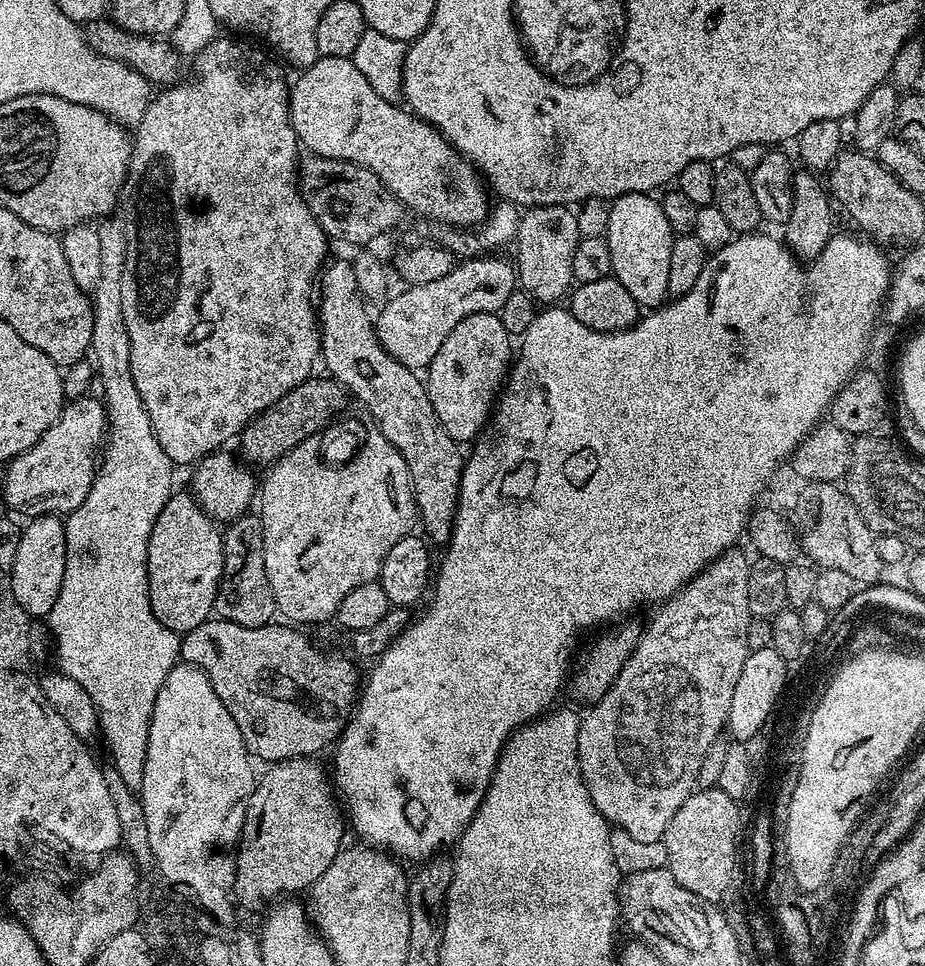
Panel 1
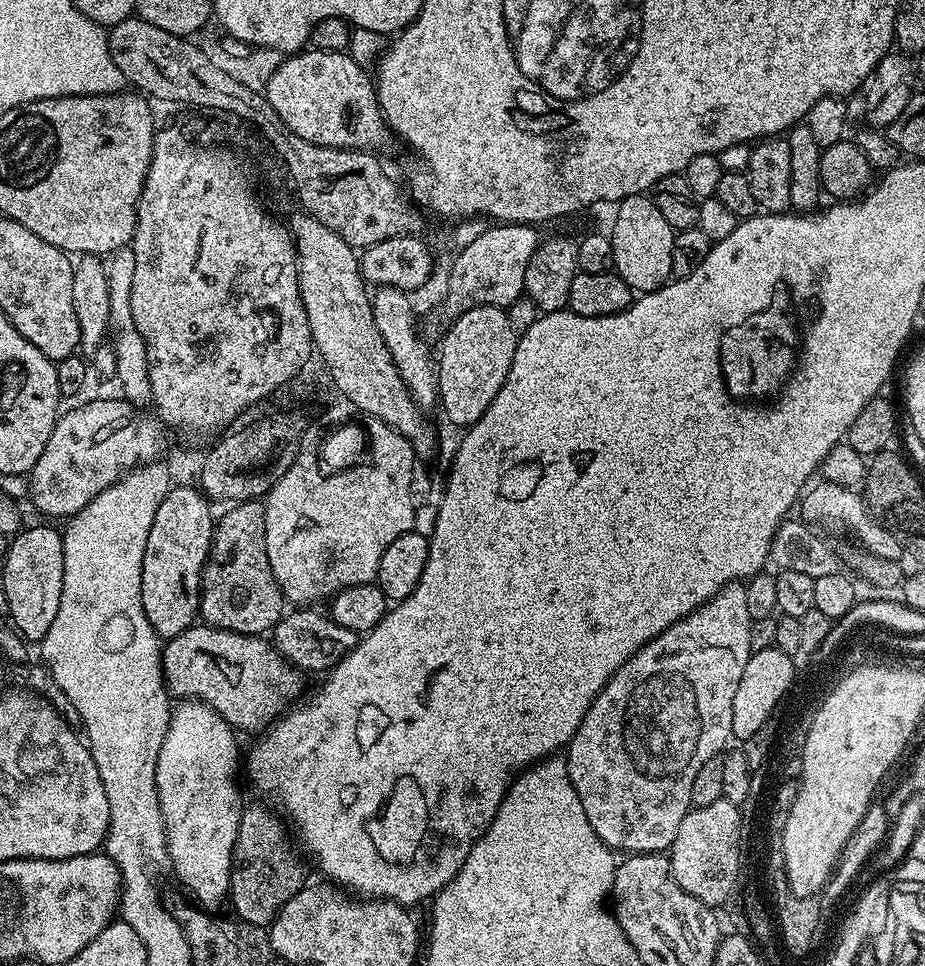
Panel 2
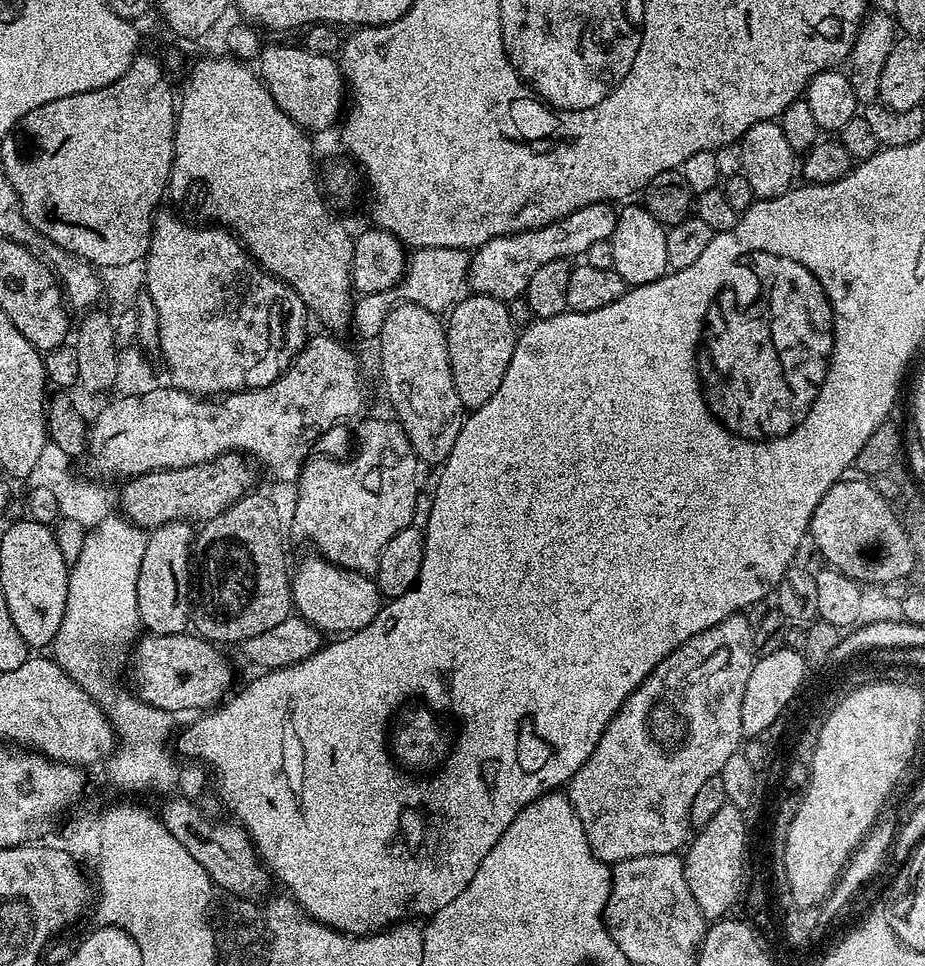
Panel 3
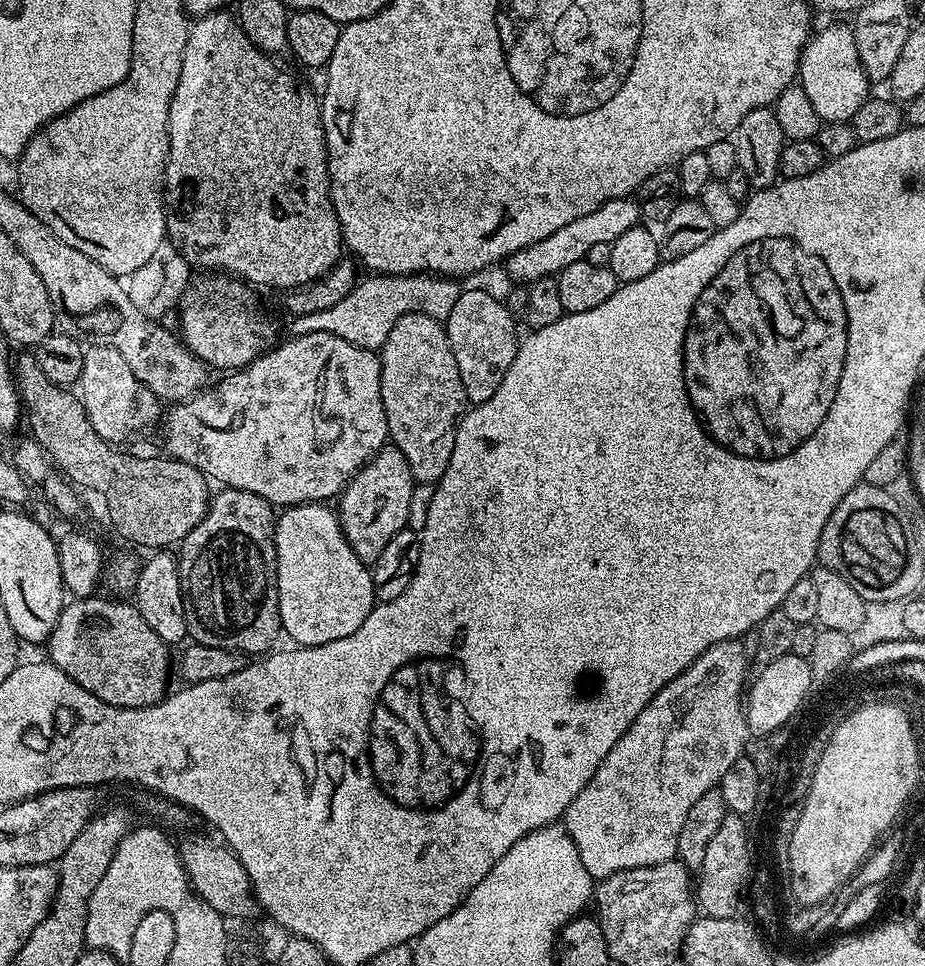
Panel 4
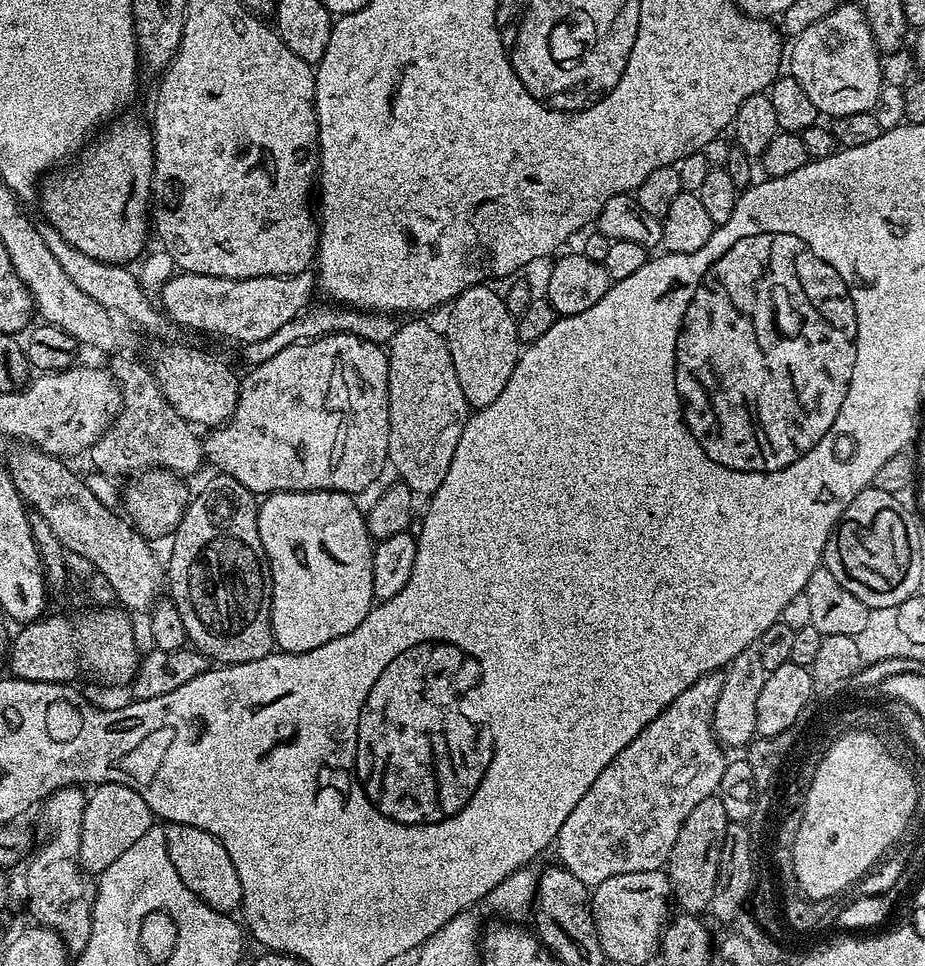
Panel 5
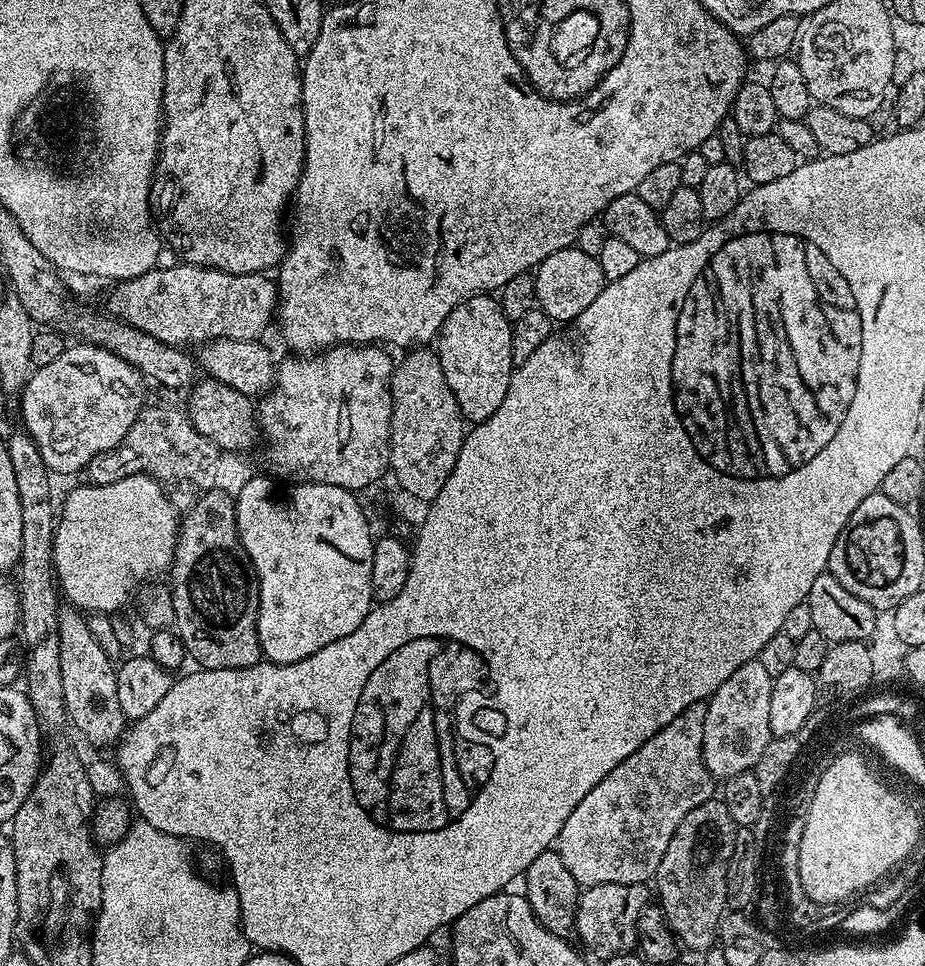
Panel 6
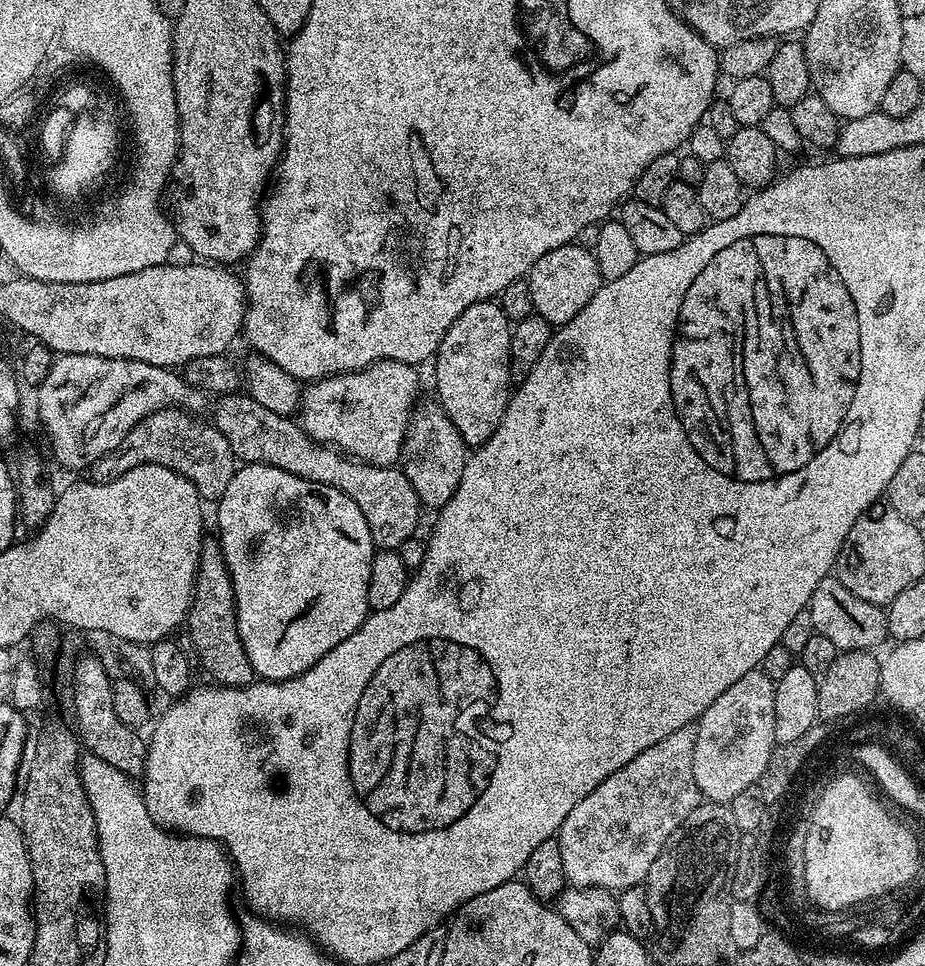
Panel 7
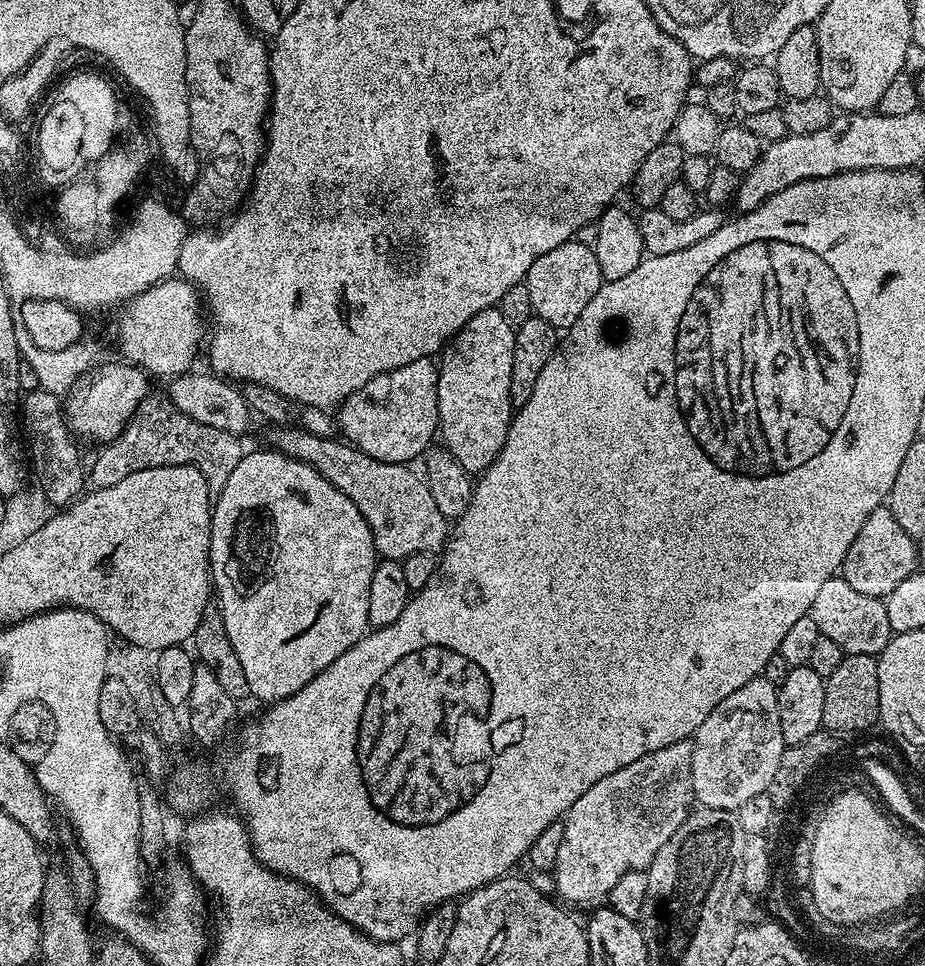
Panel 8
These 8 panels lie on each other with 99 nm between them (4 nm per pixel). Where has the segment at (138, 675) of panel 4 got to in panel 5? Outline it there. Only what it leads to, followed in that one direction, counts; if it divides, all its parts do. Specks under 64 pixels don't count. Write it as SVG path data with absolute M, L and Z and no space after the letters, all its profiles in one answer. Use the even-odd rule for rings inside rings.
M92 606L89 612L80 612L77 616L51 616L28 622L20 633L13 635L6 657L6 663L17 680L41 680L51 684L75 681L75 676L89 676L92 680L101 680L104 684L131 685L136 677L136 667L142 659L141 649L136 649L136 632L132 629L132 620L127 611L120 606Z

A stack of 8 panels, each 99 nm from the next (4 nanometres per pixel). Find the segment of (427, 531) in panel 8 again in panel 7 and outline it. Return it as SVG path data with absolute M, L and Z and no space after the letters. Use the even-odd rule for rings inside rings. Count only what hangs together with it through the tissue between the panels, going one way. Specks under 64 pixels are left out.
M243 391L229 392L217 400L220 401L216 404L214 426L223 434L226 442L230 442L237 461L244 464L269 464L298 478L334 486L346 494L346 498L350 498L358 510L362 510L362 518L366 518L366 526L370 526L372 542L377 549L399 549L406 538L417 535L422 505L400 466L383 468L365 464L363 460L344 455L335 447L319 444L308 436L297 421L295 424L291 415L279 416L266 410Z

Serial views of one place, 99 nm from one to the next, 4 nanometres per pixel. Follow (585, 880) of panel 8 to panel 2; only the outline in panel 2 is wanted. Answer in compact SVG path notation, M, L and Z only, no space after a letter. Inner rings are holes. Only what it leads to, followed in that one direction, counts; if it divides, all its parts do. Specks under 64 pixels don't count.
M737 582L728 585L727 588L722 588L717 596L710 598L700 608L695 608L691 614L683 616L666 630L662 630L662 634L658 634L646 646L637 650L608 679L608 685L596 695L586 718L582 718L574 738L568 743L566 749L568 777L574 790L578 790L578 798L582 798L582 810L586 810L586 818L590 818L590 826L594 826L594 834L598 834L598 838L602 838L602 842L608 848L619 850L624 854L667 853L675 840L678 826L682 825L682 820L686 818L689 809L692 808L690 790L694 790L694 777L697 776L698 770L702 770L702 766L706 766L706 762L717 759L729 747L729 745L727 746L728 740L733 739L734 693L738 691L742 670L746 670L746 662L753 653L750 646L750 626L754 613L752 613L751 606L748 605L748 592L744 587L743 583Z

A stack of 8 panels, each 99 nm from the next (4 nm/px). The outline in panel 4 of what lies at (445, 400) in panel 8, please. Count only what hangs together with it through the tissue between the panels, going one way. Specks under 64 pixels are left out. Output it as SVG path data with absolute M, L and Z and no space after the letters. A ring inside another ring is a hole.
M465 287L461 291L454 310L446 319L446 329L469 405L475 406L494 398L494 390L498 390L502 378L506 378L506 370L510 370L510 362L514 362L518 347L515 323L512 311L501 297L499 300L480 288Z

